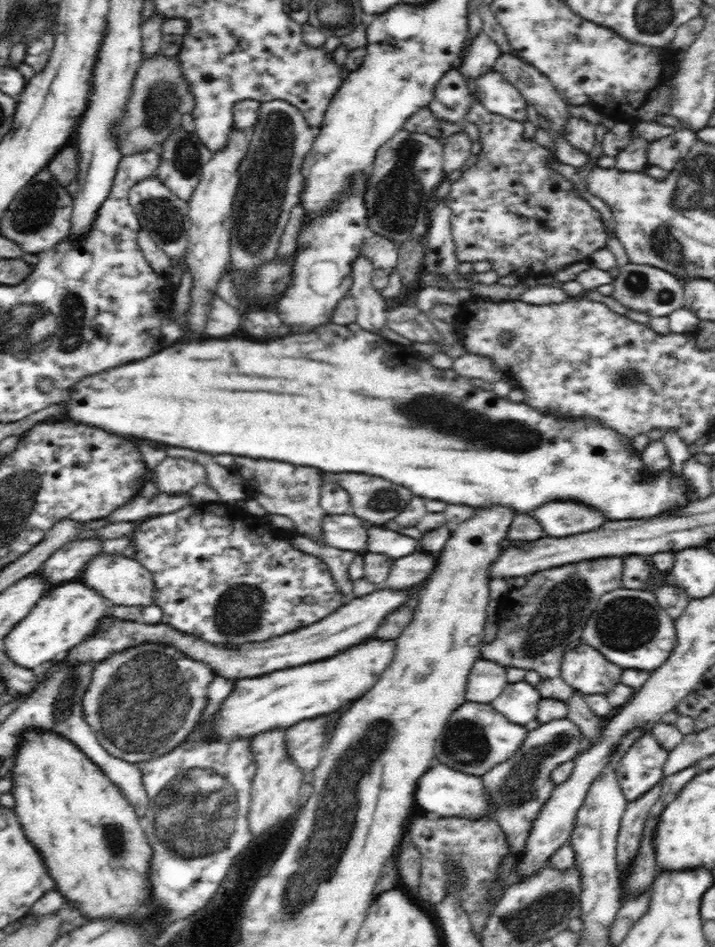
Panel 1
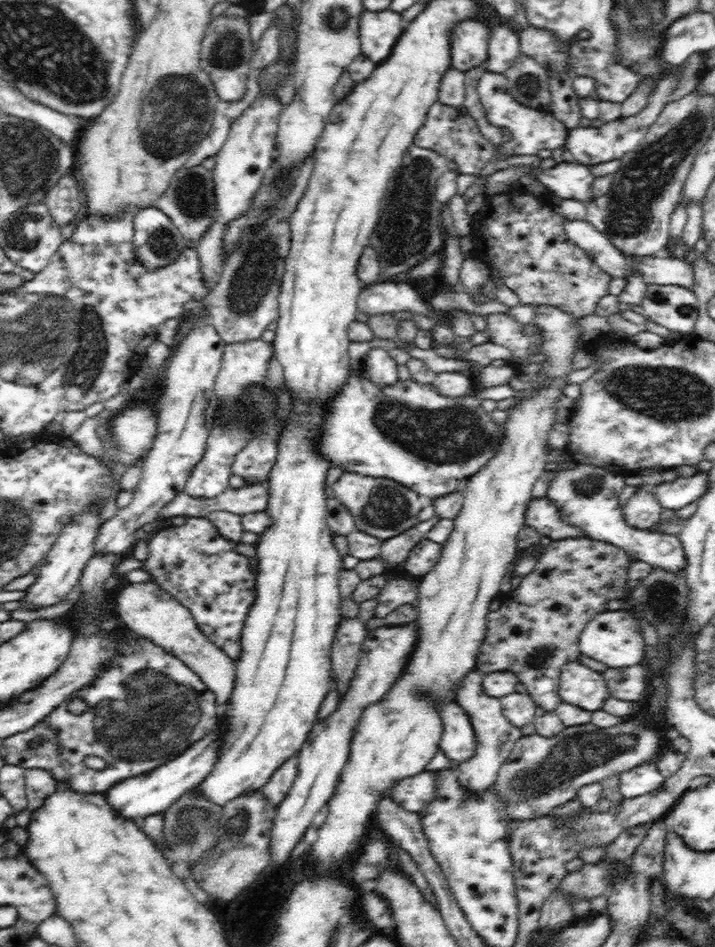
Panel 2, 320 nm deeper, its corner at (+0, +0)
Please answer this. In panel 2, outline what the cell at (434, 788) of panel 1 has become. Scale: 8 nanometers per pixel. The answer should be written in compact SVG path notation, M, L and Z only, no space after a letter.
M424 771L416 776L395 782L391 786L391 799L404 810L419 813L434 800L437 772Z

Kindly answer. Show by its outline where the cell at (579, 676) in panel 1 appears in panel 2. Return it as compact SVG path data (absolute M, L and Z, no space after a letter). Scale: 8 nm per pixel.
M574 661L562 667L559 678L561 702L572 704L591 714L604 707L609 692L602 674Z

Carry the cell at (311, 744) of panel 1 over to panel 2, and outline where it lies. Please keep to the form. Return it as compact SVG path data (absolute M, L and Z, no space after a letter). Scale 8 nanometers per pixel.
M298 755L292 756L290 760L286 760L281 764L270 780L262 786L261 793L267 798L267 802L274 807L279 807L281 802L286 798L287 792L290 790L296 775L298 774Z

